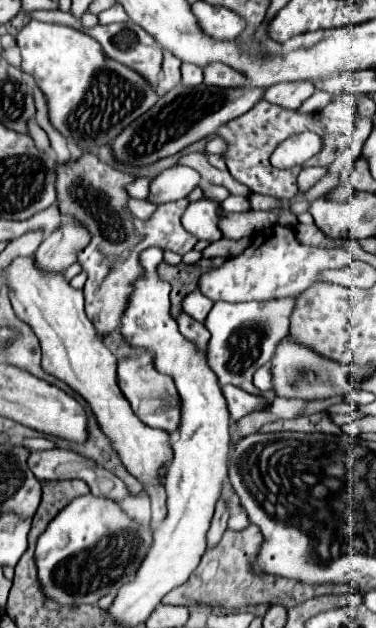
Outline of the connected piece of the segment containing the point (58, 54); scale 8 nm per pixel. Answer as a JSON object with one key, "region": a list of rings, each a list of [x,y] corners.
{"region":[[[31,21],[17,35],[21,49],[21,69],[31,73],[47,99],[51,125],[81,151],[95,151],[111,145],[121,129],[149,111],[155,101],[155,89],[133,69],[107,59],[101,45],[71,27]]]}

